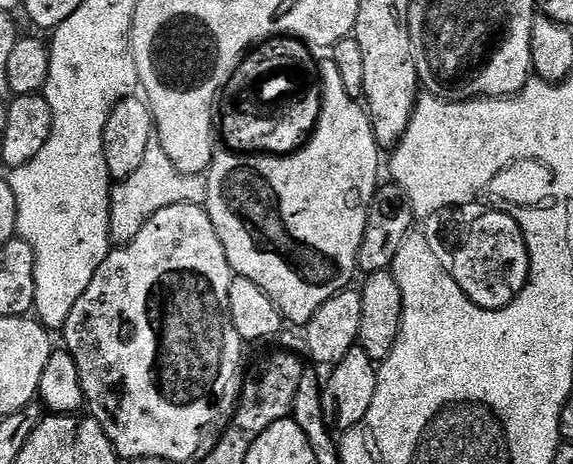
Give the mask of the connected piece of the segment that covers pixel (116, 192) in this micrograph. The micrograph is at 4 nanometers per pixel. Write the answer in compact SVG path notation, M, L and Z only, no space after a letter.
M155 136L148 140L148 152L132 176L121 179L110 191L110 240L114 244L130 242L144 228L144 224L160 208L172 208L172 204L206 205L206 180L201 174L185 174L168 160L168 155Z

